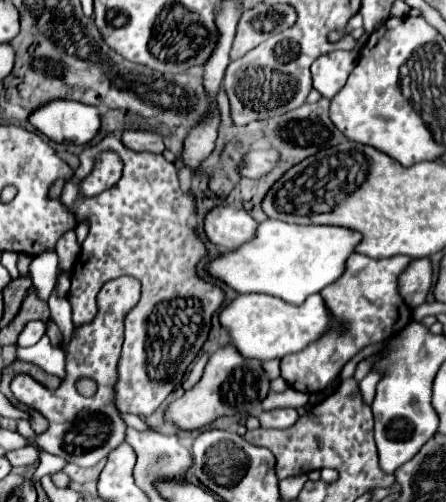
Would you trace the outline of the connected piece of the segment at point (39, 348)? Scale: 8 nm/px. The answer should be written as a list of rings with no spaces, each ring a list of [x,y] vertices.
[[[42,337],[40,343],[36,343],[28,349],[18,349],[18,357],[22,361],[36,363],[38,367],[48,371],[50,375],[60,377],[60,381],[66,377],[66,357],[64,357],[62,349],[48,347],[48,337]]]

